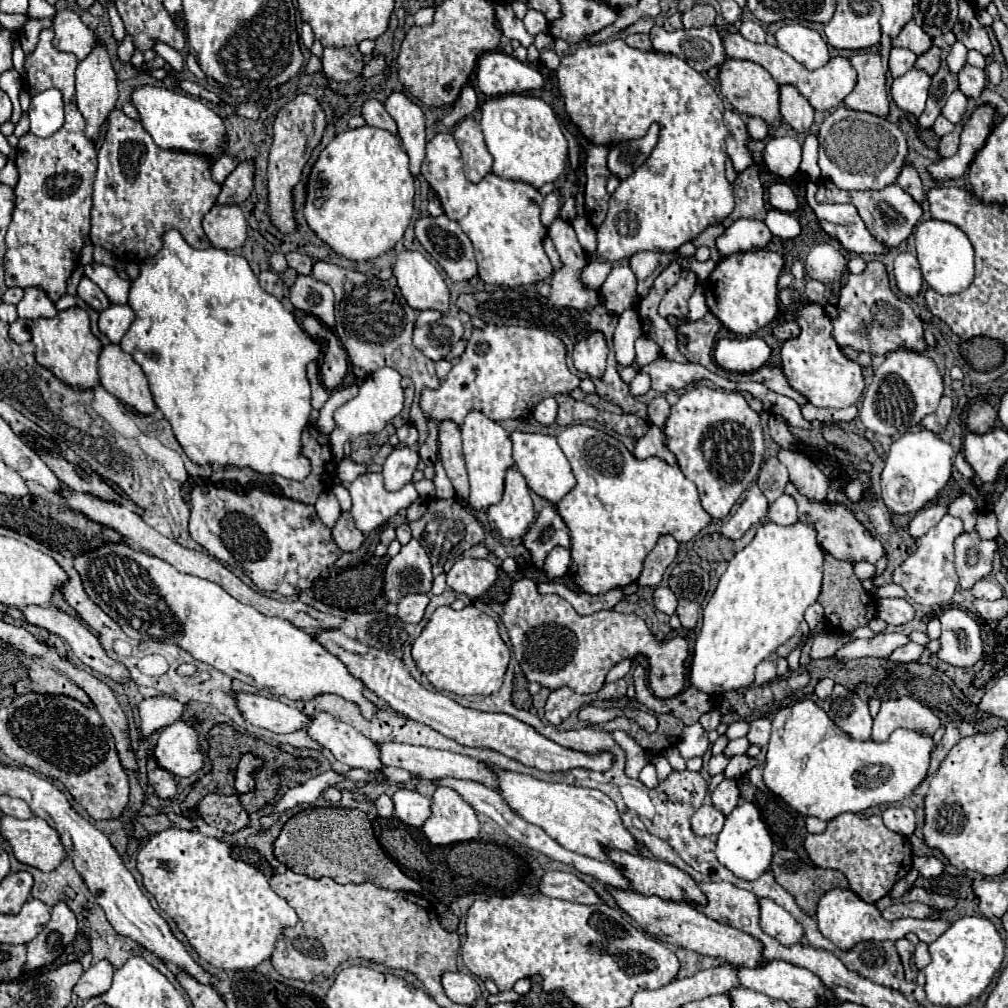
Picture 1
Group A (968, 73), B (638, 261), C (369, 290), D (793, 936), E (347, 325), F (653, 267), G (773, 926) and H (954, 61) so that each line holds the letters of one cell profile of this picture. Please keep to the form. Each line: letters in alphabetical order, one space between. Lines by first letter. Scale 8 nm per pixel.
A
B F
C E
D G
H

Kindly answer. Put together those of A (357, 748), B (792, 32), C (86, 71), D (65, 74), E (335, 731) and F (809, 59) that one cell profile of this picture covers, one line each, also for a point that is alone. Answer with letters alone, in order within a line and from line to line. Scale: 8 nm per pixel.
A E
B F
C
D

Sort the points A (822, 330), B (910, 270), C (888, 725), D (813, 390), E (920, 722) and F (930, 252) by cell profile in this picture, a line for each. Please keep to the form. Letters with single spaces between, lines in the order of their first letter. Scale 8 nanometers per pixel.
A D
B
C E
F

